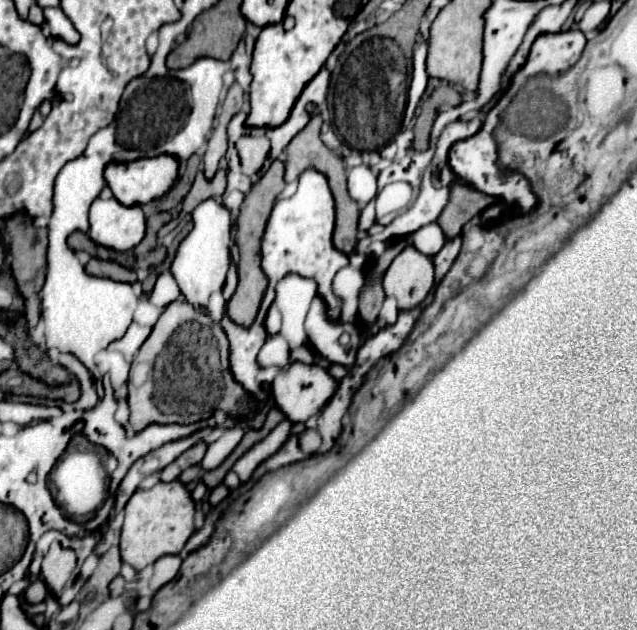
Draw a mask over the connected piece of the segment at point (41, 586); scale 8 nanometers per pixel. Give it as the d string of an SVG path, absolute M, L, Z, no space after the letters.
M35 580L35 582L31 582L29 584L29 588L27 588L27 592L25 592L25 600L29 602L29 604L41 604L45 598L47 598L47 586L45 586L45 582L41 582L41 580Z

